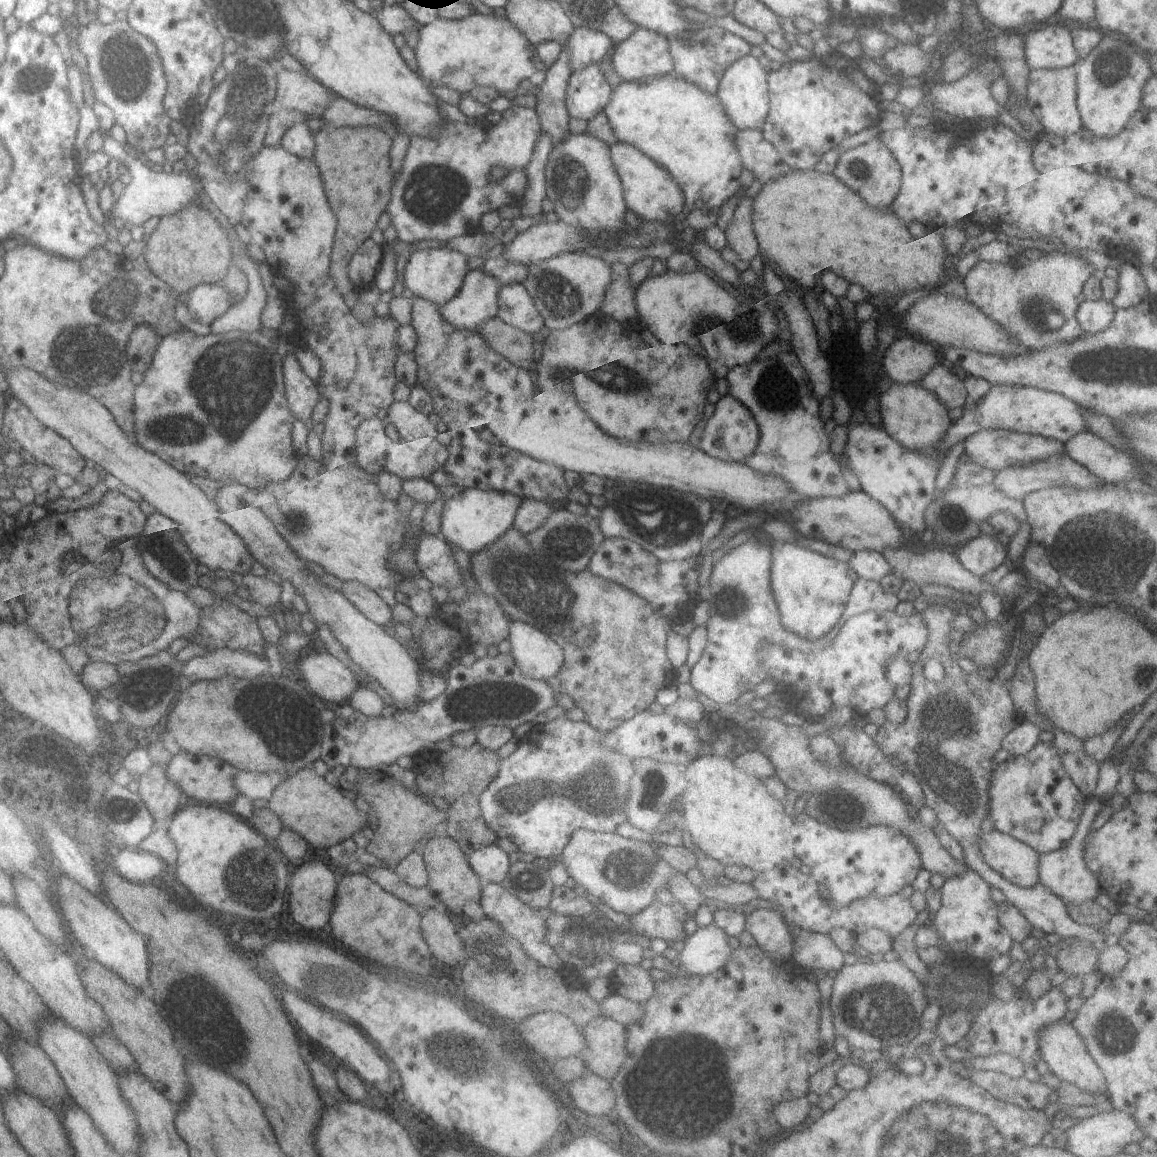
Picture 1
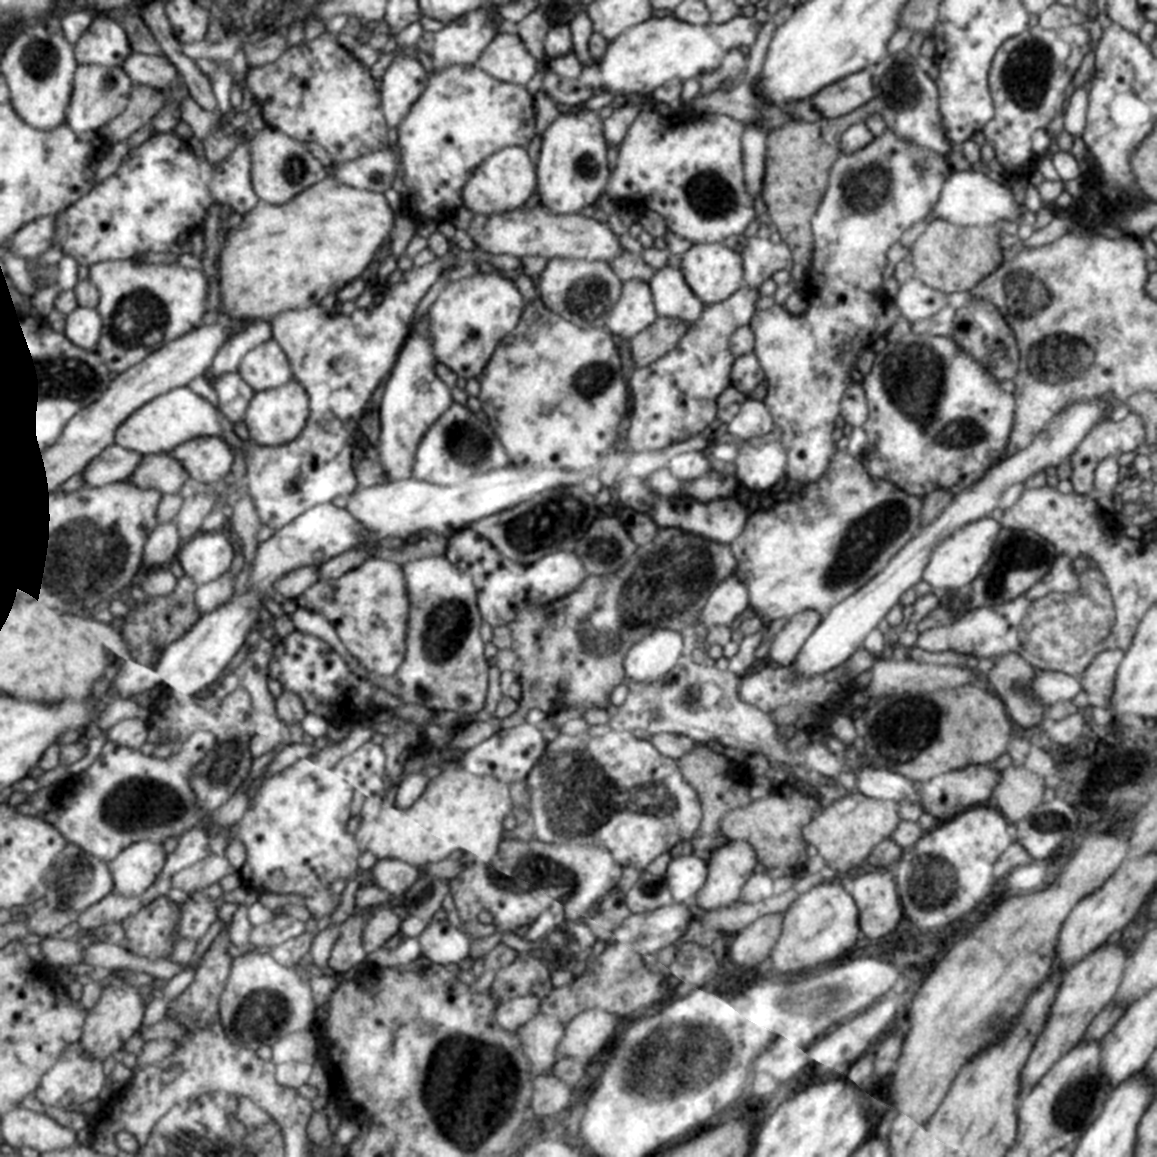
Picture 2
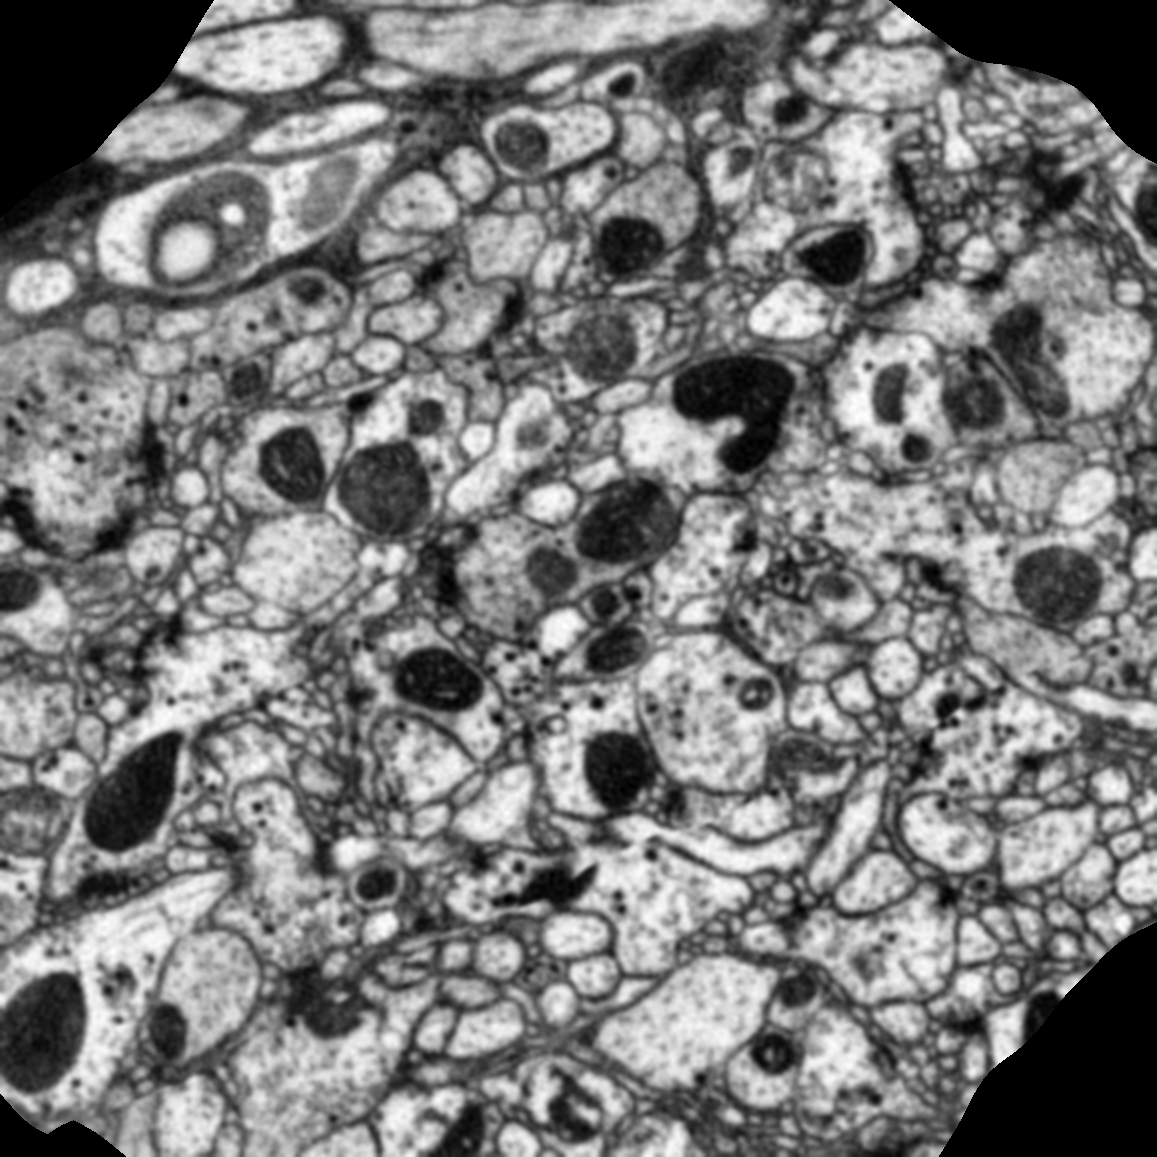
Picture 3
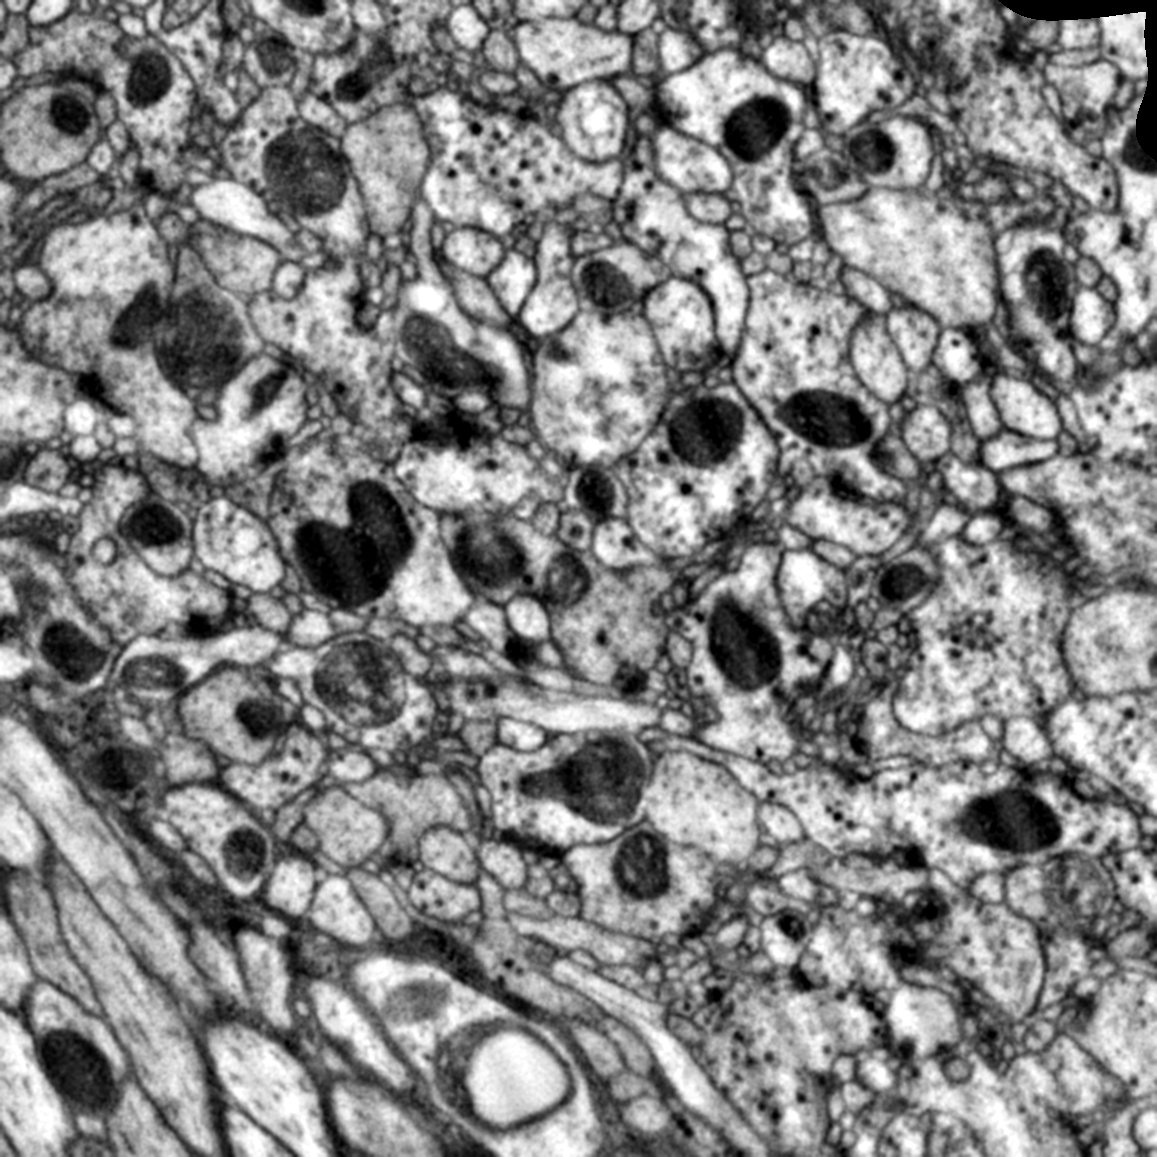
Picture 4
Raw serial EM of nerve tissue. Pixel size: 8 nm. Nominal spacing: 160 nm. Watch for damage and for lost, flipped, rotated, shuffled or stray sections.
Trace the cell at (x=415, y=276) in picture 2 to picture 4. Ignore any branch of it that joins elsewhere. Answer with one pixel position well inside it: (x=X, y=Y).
(x=794, y=367)

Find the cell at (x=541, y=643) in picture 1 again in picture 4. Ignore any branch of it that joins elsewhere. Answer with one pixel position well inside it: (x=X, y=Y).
(x=526, y=616)

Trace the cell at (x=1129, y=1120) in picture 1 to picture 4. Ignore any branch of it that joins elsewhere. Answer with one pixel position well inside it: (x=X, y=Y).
(x=1156, y=1128)

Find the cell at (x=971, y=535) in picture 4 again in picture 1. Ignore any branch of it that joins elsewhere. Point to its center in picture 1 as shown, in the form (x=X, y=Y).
(x=983, y=556)

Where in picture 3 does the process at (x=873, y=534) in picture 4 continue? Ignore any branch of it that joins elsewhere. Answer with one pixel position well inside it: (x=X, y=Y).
(x=499, y=812)

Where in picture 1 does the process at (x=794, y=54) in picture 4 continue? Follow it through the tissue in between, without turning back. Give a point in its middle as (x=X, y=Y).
(x=743, y=92)

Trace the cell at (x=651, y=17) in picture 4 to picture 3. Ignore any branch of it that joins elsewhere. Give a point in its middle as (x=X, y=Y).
(x=1030, y=923)

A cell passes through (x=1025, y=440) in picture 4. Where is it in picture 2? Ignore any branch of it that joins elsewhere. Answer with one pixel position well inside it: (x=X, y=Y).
(x=113, y=465)

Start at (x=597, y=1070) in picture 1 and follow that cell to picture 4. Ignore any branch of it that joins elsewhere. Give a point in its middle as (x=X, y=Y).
(x=638, y=1056)

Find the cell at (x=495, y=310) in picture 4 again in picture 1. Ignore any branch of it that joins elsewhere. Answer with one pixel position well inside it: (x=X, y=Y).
(x=517, y=346)

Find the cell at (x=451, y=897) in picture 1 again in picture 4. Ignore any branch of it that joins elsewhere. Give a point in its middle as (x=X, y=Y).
(x=445, y=851)

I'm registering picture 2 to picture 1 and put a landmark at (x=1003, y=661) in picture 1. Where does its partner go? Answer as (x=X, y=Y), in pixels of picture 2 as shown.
(x=181, y=675)

